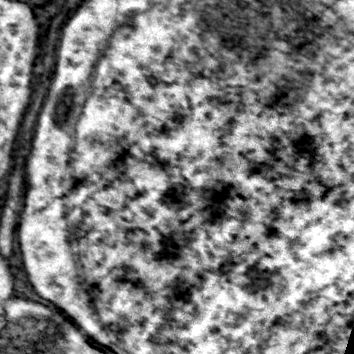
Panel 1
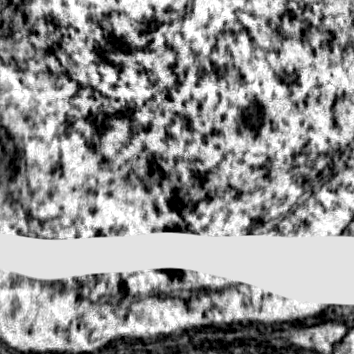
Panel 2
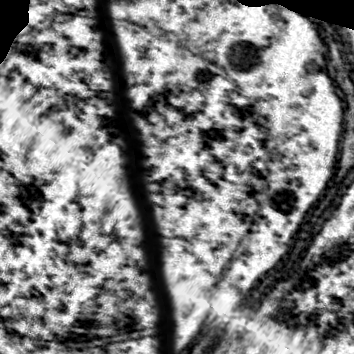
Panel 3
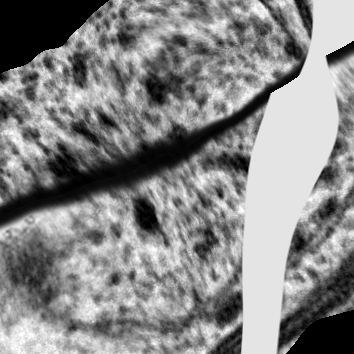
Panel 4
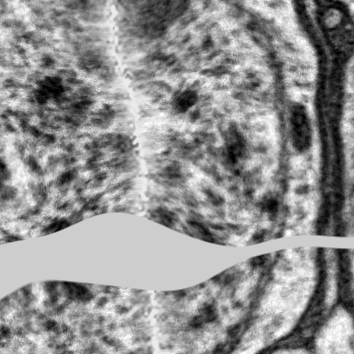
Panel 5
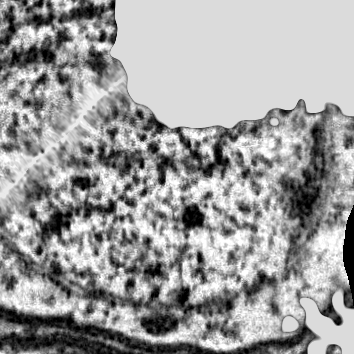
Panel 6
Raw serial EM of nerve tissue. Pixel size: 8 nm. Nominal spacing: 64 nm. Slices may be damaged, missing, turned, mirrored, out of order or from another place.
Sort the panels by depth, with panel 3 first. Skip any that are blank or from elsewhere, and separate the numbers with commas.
3, 2, 6, 4, 5, 1

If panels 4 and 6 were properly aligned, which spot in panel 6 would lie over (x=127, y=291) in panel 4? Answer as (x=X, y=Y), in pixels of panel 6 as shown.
(x=240, y=266)

